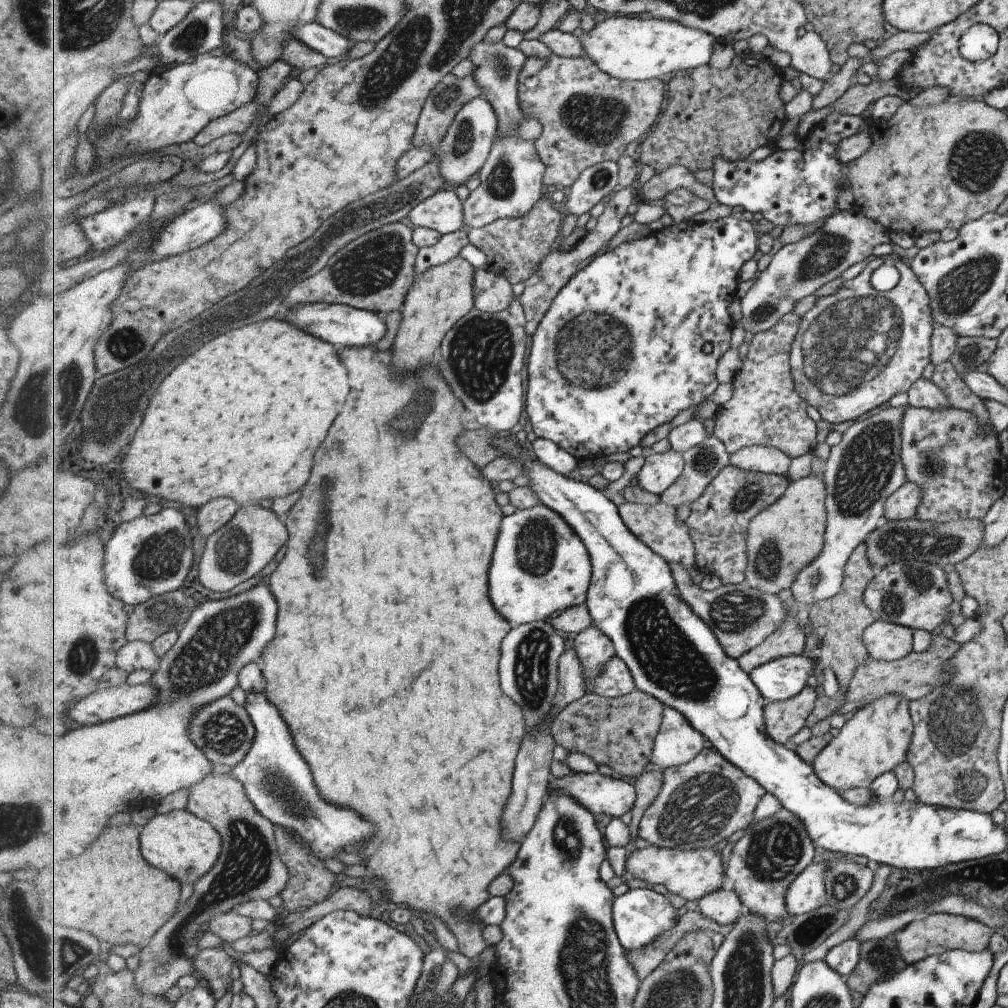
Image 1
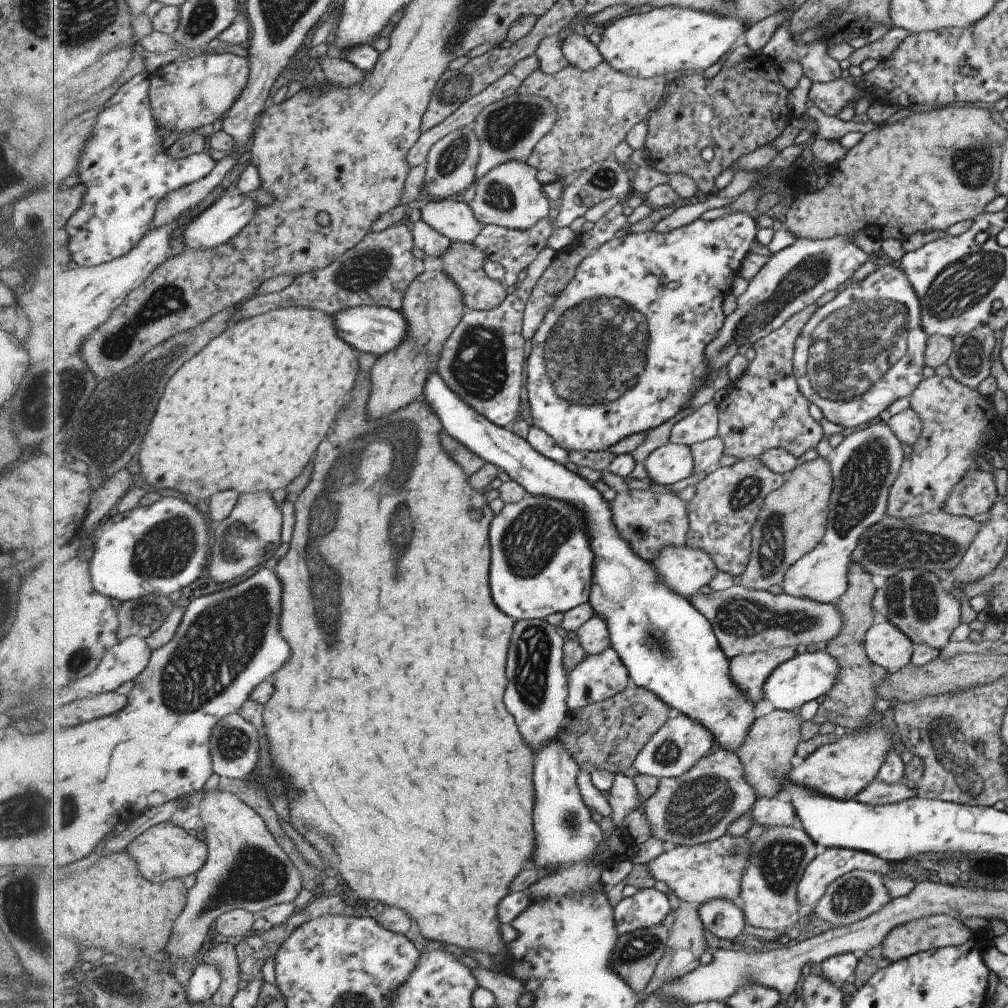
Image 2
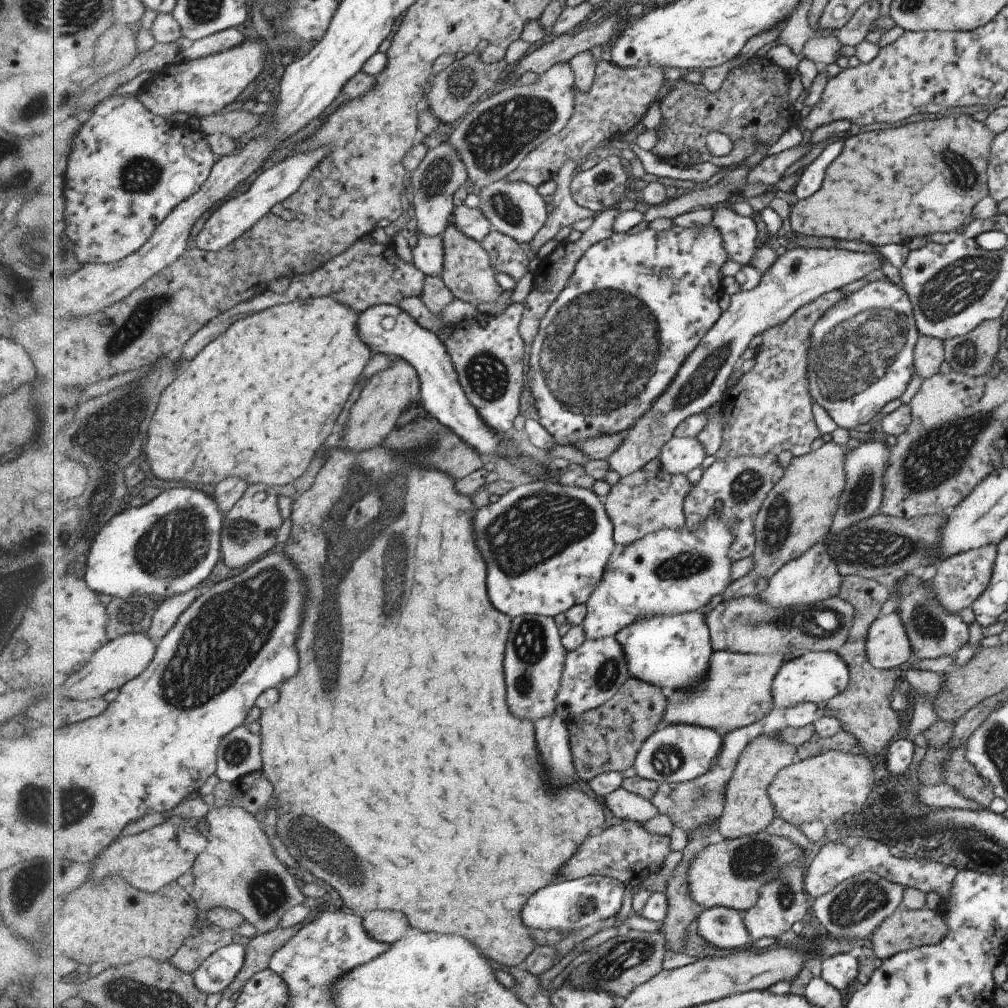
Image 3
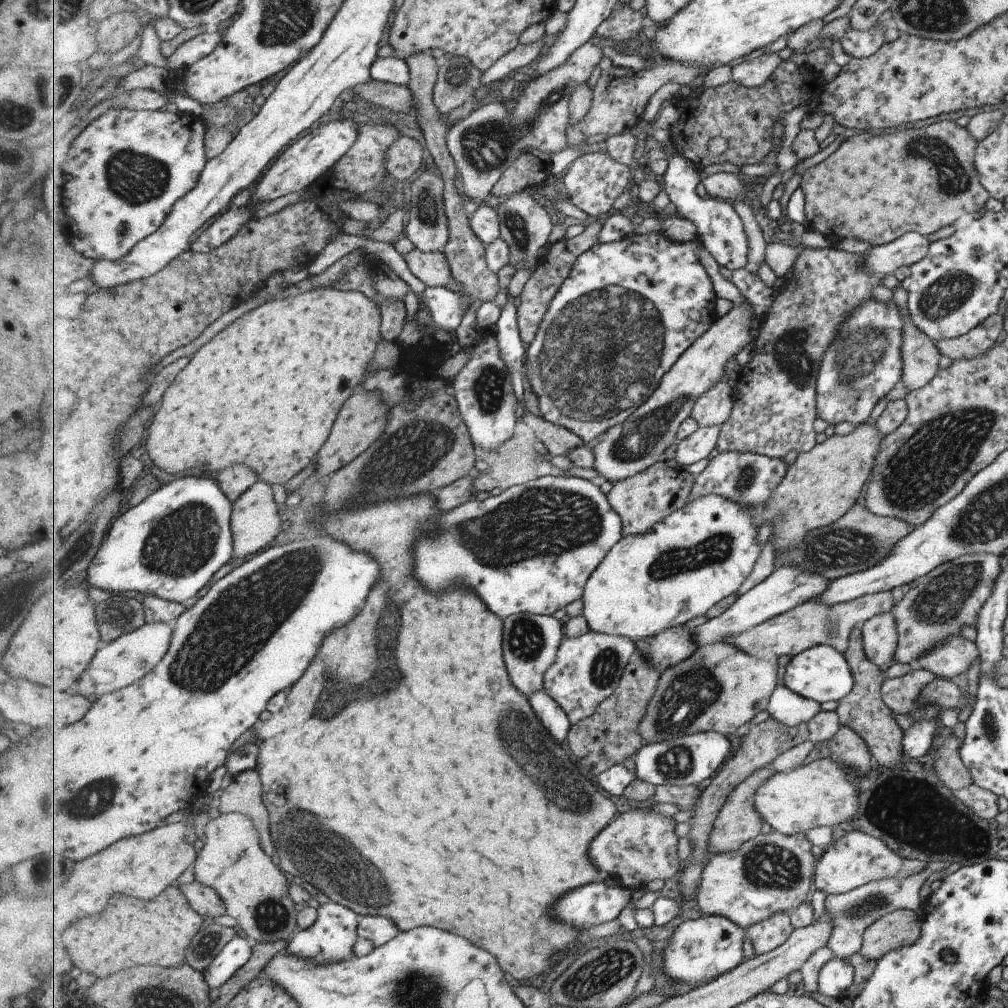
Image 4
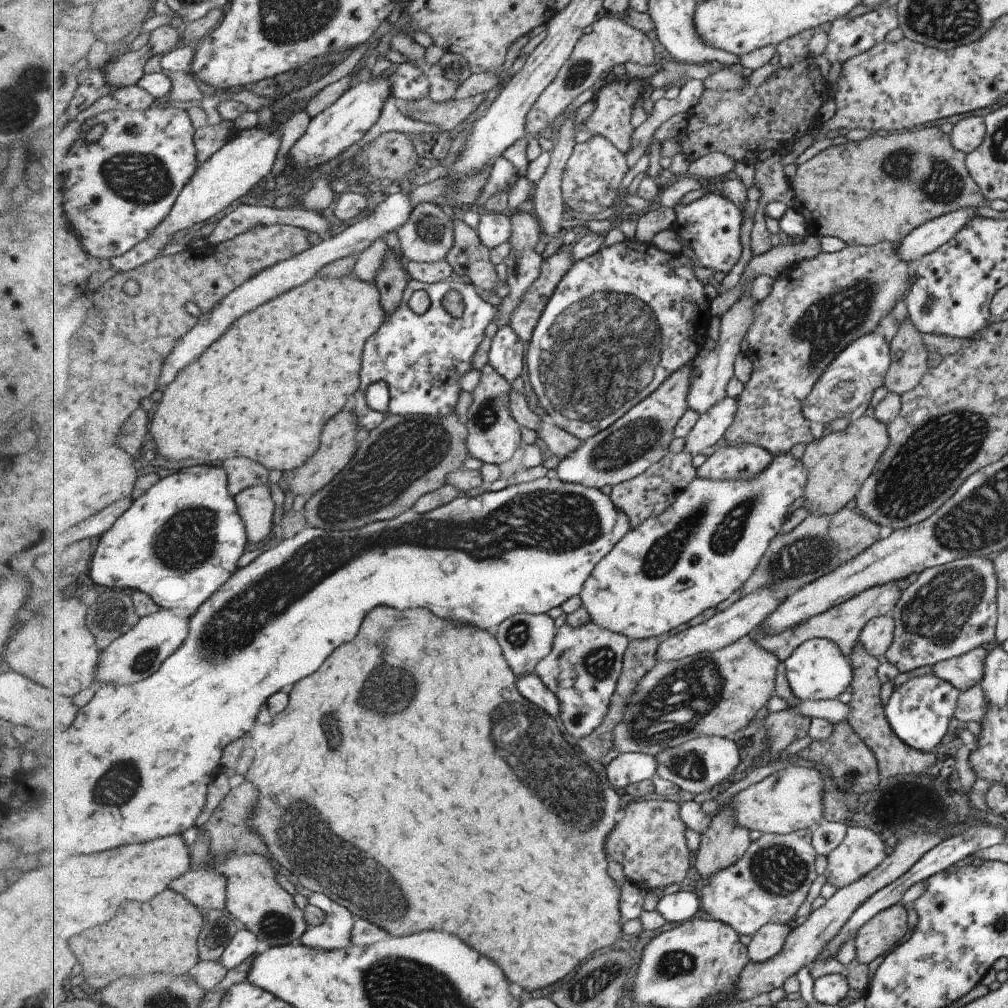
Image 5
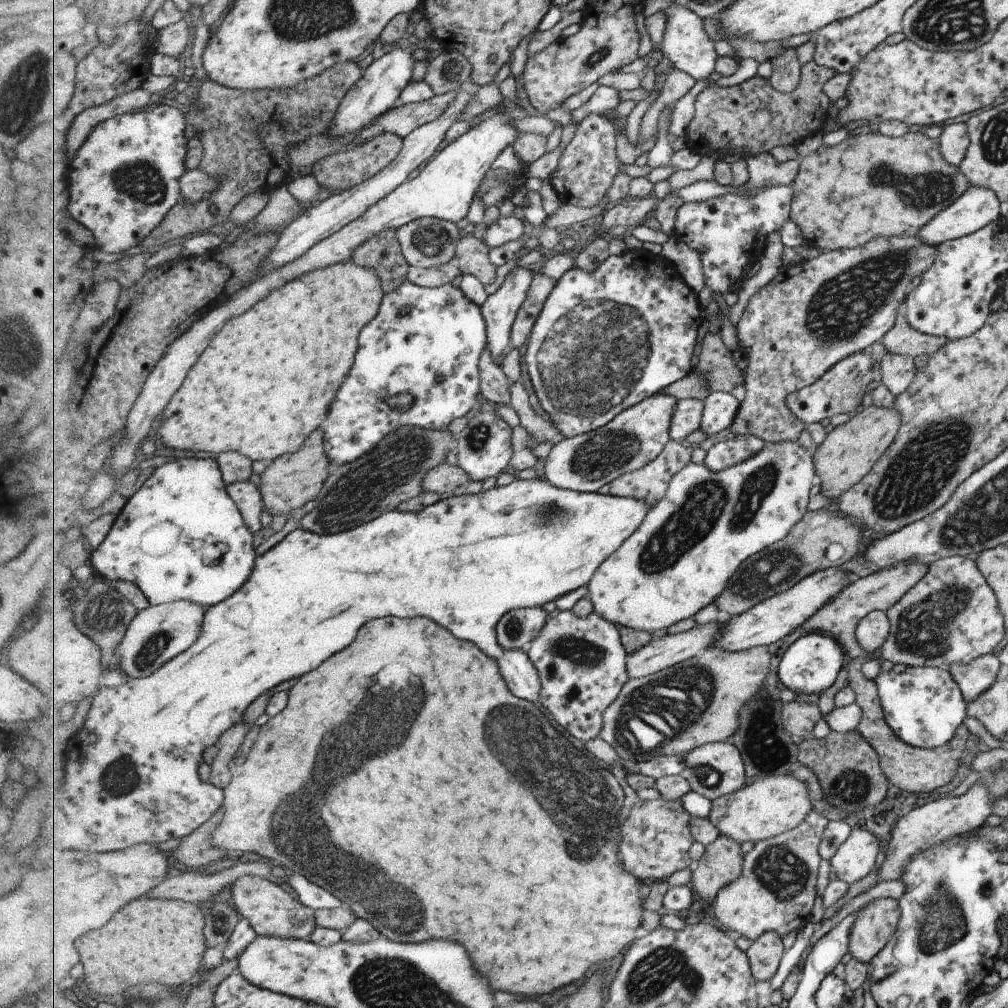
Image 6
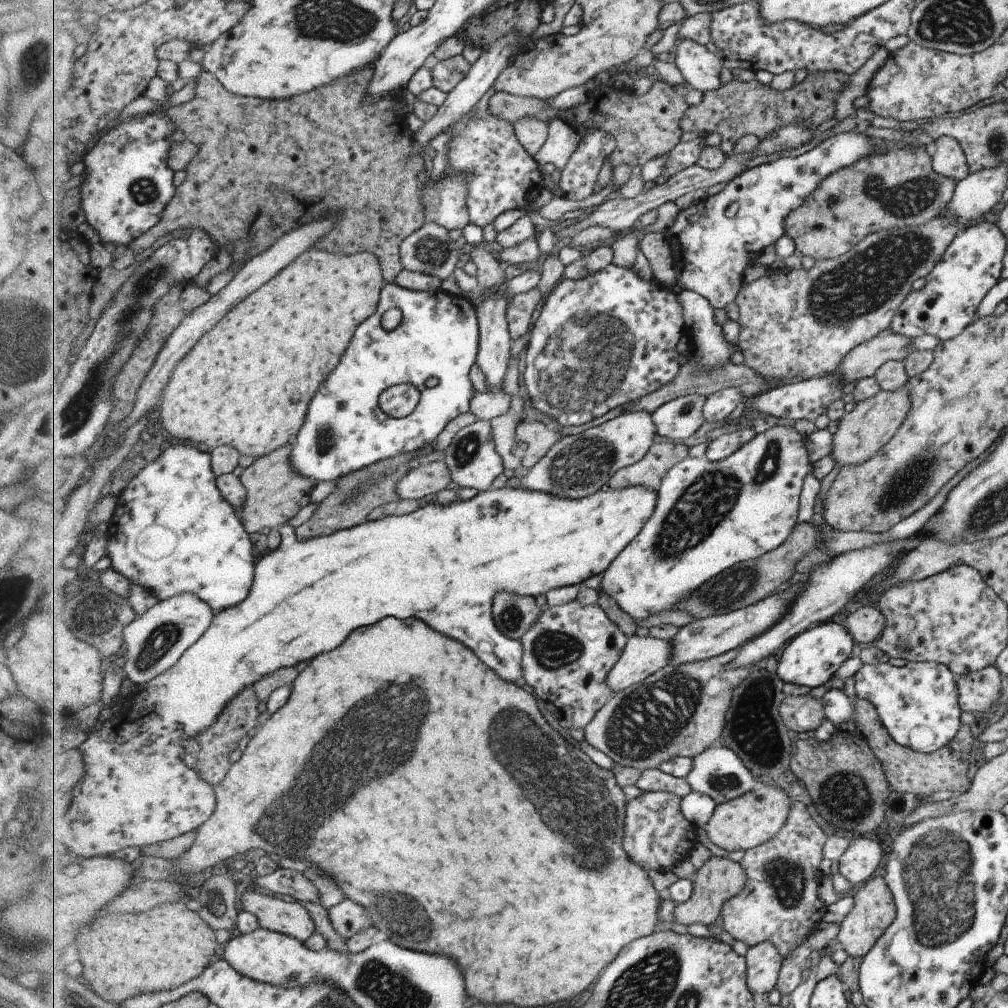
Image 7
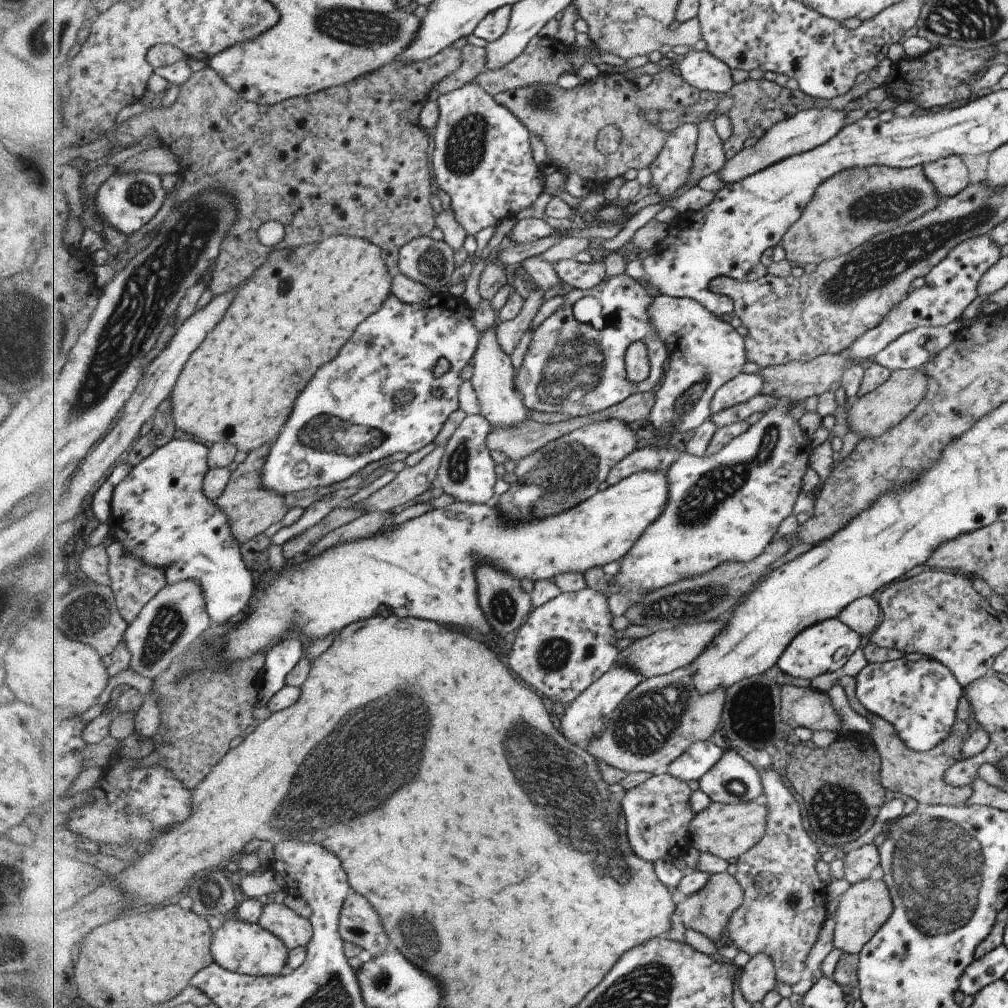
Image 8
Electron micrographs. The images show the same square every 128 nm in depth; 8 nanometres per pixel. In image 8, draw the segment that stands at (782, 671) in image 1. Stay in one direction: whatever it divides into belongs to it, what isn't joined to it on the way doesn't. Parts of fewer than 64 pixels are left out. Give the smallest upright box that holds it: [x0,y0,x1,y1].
[777,617,859,678]

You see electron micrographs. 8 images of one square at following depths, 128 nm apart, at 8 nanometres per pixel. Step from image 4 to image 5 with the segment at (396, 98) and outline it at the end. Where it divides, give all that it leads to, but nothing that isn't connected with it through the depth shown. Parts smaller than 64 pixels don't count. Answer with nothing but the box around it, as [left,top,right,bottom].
[400,94,485,134]

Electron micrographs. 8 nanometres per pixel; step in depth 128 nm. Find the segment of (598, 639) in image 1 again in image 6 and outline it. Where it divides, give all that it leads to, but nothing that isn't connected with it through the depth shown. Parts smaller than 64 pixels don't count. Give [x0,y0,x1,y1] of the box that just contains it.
[587,441,815,632]

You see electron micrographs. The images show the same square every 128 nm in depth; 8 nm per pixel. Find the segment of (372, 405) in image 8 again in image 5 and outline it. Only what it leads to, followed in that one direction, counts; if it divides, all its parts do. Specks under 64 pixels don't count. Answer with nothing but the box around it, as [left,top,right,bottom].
[354,278,496,437]

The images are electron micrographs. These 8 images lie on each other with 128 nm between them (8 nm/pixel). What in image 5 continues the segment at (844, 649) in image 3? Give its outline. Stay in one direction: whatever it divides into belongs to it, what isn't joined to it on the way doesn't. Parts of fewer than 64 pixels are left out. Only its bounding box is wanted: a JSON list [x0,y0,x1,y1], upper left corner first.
[846,640,936,776]

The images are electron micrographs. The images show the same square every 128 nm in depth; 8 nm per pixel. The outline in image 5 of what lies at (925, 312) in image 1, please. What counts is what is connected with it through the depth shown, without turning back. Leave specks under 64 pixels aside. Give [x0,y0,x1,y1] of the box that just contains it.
[803,330,890,424]

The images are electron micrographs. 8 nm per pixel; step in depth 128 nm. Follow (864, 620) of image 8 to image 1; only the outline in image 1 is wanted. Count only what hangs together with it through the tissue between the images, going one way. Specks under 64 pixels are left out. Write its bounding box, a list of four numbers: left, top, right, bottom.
[862,619,912,661]

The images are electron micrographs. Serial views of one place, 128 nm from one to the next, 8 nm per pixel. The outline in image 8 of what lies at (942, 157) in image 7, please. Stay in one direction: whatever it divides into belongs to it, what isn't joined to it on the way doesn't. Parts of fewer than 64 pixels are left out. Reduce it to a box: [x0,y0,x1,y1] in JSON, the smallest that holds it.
[922,155,968,200]

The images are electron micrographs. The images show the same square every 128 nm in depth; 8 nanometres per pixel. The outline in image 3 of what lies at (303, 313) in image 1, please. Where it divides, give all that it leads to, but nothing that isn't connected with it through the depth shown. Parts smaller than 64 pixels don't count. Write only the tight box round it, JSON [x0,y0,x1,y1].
[358,304,712,691]

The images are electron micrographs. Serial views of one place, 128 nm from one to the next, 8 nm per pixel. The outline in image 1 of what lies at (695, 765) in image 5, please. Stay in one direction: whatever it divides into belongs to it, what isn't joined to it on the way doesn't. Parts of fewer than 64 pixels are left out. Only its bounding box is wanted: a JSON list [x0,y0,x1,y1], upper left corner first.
[651,707,705,771]

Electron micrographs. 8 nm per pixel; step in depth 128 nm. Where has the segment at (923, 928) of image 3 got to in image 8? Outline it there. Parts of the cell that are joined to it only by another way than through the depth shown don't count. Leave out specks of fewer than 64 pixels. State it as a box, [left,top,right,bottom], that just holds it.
[833,878,892,954]

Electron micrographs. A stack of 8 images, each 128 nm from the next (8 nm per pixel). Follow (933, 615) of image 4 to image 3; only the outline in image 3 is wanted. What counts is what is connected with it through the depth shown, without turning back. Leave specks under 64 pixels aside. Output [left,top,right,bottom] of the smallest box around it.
[929,543,996,614]

